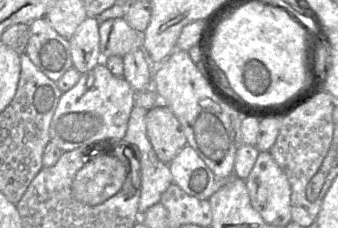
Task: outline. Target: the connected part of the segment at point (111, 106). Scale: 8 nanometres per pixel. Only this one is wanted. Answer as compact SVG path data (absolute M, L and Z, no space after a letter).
M100 62L89 72L81 74L73 88L62 93L50 123L50 139L64 152L99 140L123 139L134 107L135 93L124 77L115 77L104 62Z

